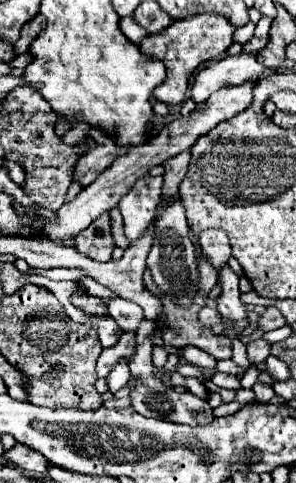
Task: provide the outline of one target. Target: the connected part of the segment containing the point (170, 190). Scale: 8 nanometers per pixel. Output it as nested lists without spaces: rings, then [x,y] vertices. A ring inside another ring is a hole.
[[[189,150],[169,158],[165,164],[165,184],[163,184],[163,194],[161,198],[177,198],[179,196],[179,182],[185,178],[189,166]]]

